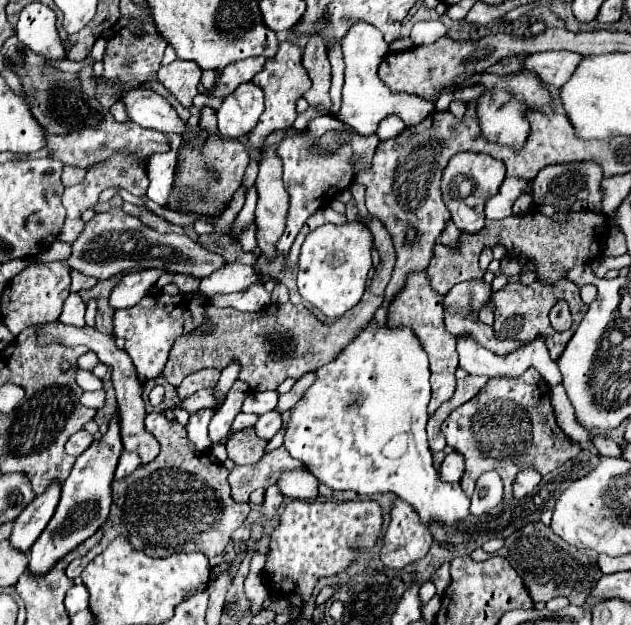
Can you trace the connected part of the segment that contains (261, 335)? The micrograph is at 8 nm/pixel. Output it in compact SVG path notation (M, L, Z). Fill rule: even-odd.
M369 216L365 222L373 232L373 242L381 256L381 262L371 278L371 286L363 294L361 302L353 306L353 310L347 310L335 324L329 326L321 322L303 304L291 304L291 302L281 304L281 306L271 304L259 312L239 312L235 308L217 308L217 306L207 304L205 322L201 324L201 330L197 330L197 334L181 336L177 338L177 342L173 342L173 350L169 352L169 360L163 370L165 380L177 388L183 382L183 378L189 376L191 372L197 372L209 366L223 370L231 358L239 358L241 362L239 378L245 380L251 390L263 392L263 390L277 390L277 386L287 376L301 378L305 372L317 370L325 366L327 362L331 362L353 338L357 338L357 332L361 332L367 326L367 322L371 322L375 310L383 302L383 292L389 284L391 270L395 266L395 248L393 248L393 240L389 232L373 216ZM283 340L293 346L289 354L283 352L287 350ZM271 344L275 346L275 350L271 348Z

